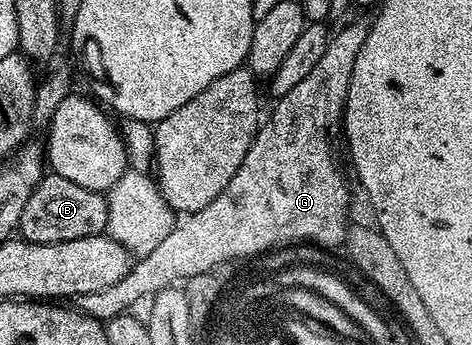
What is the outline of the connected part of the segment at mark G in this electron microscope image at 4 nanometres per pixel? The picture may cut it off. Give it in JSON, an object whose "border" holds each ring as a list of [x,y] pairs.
{"border":[[[354,20],[351,24],[343,23],[337,33],[331,35],[328,46],[321,56],[320,62],[312,66],[308,75],[297,86],[292,86],[288,94],[277,97],[270,117],[261,121],[258,133],[254,135],[252,146],[248,146],[248,154],[244,154],[244,162],[240,162],[240,170],[232,174],[232,182],[224,186],[224,190],[204,210],[191,212],[179,219],[174,228],[152,250],[152,254],[135,259],[130,265],[130,272],[116,282],[116,286],[104,286],[104,290],[96,290],[92,294],[77,297],[76,307],[79,312],[94,316],[103,322],[114,316],[123,315],[141,296],[153,297],[162,288],[169,288],[179,282],[187,282],[220,263],[233,260],[249,260],[257,258],[264,252],[287,244],[317,244],[327,250],[338,250],[345,245],[347,231],[351,227],[350,220],[350,188],[346,185],[346,176],[334,157],[334,148],[330,145],[330,135],[334,127],[341,125],[346,110],[348,86],[352,82],[352,66],[356,66],[356,54],[364,47],[364,38],[368,38],[370,24],[367,21]]]}

